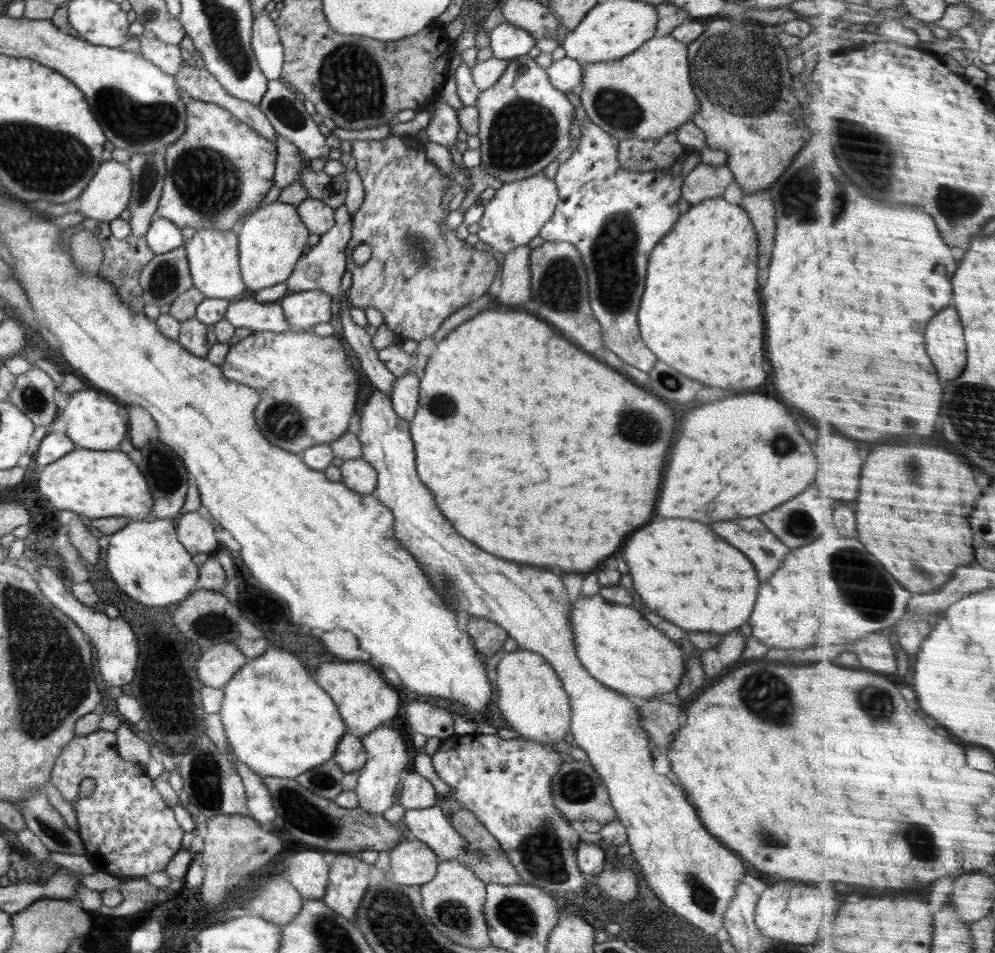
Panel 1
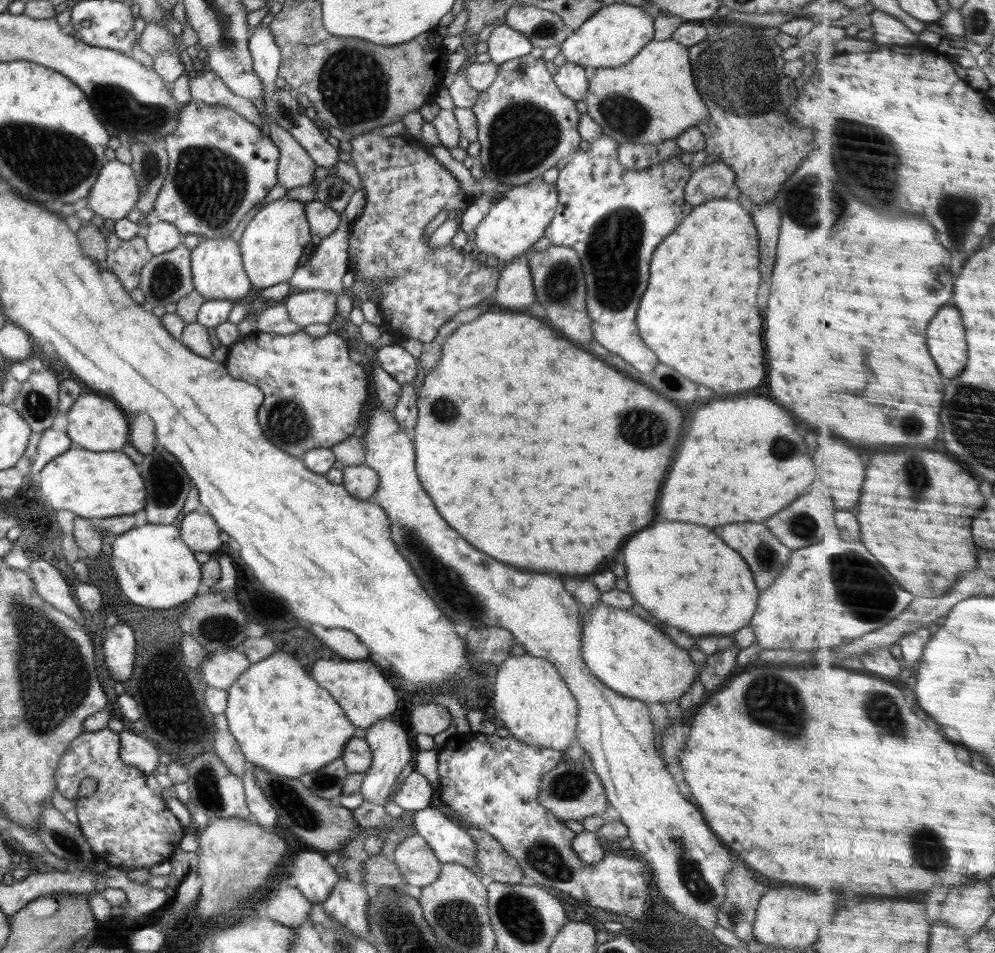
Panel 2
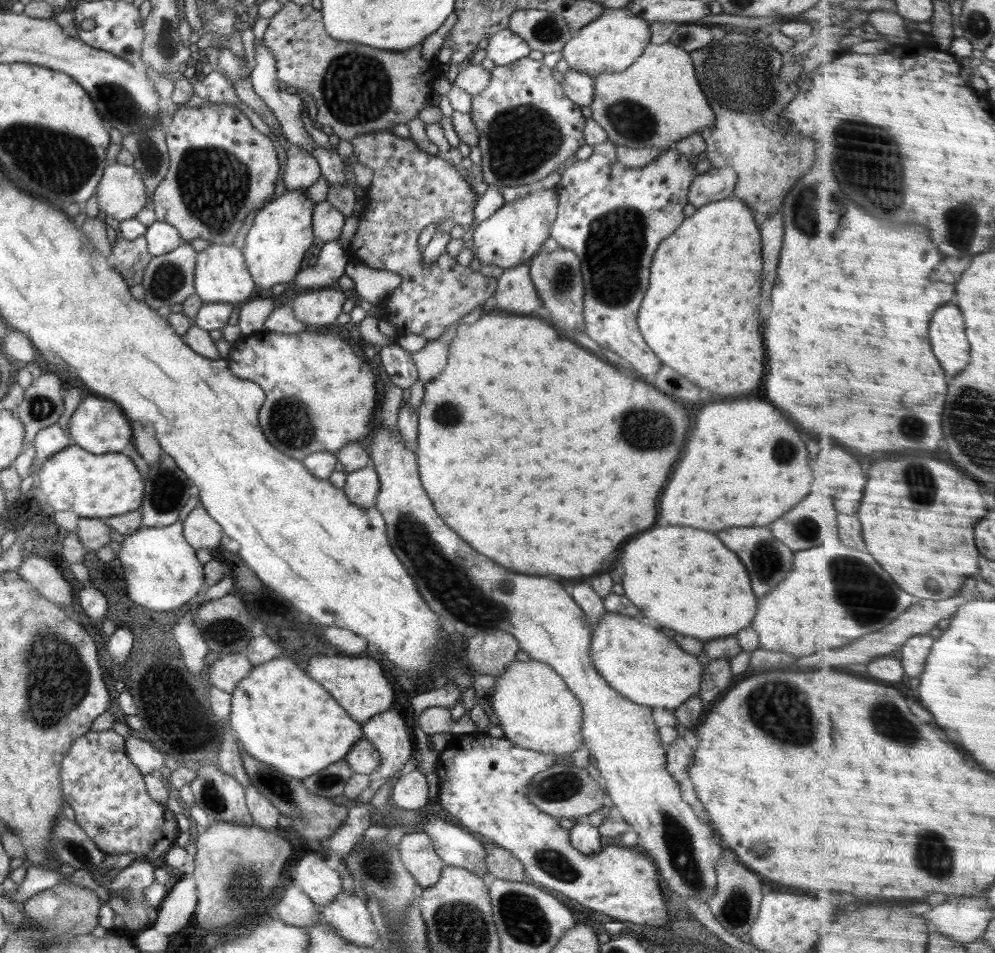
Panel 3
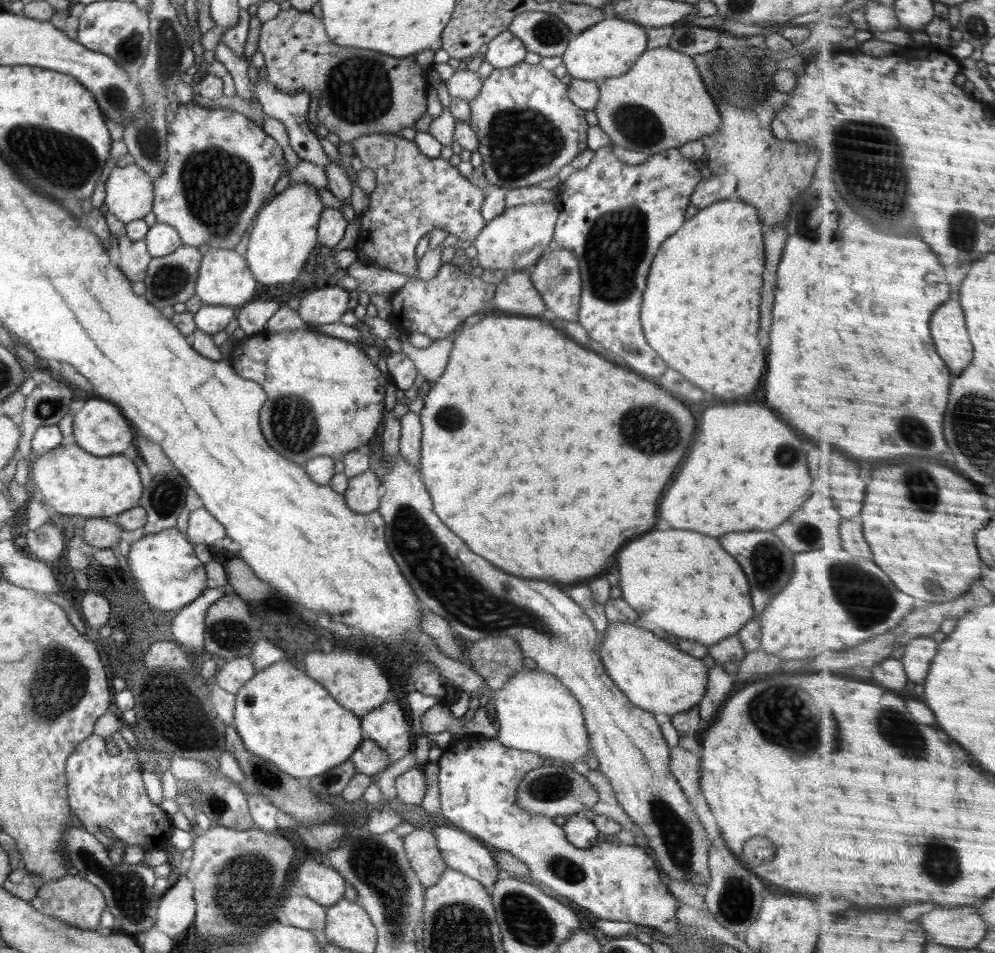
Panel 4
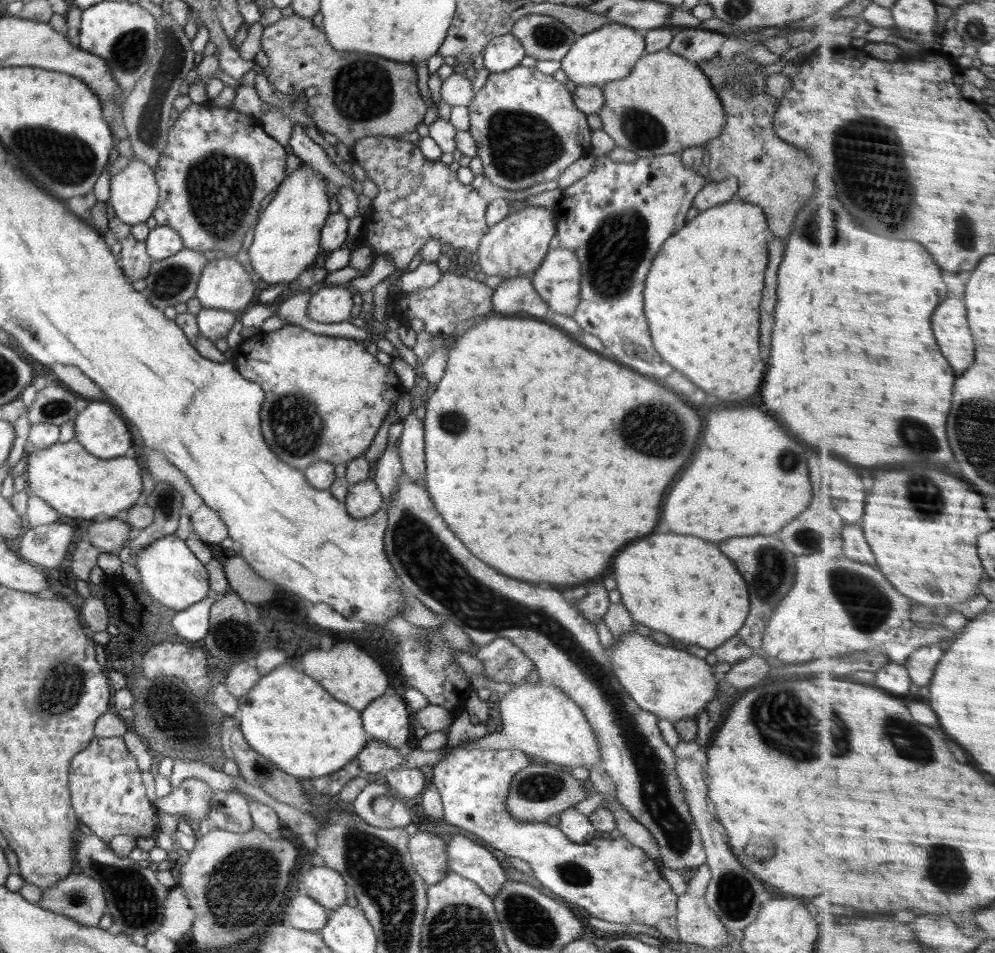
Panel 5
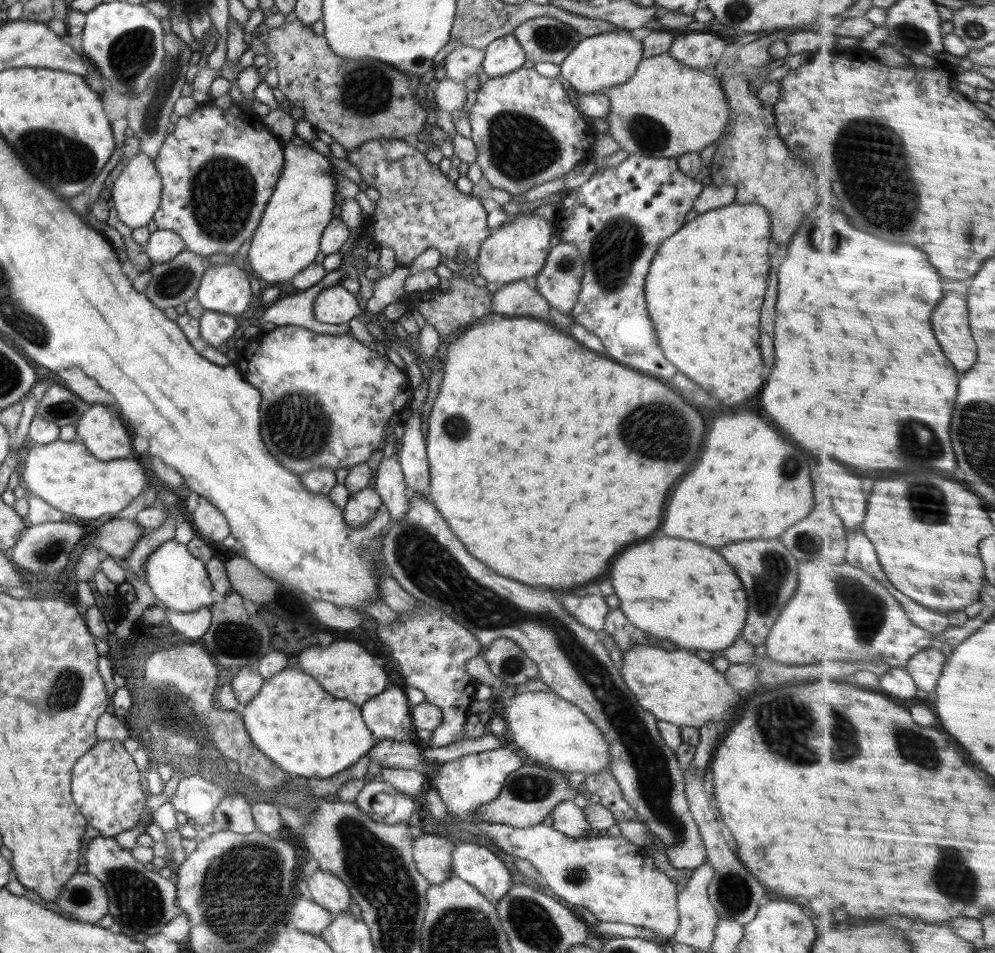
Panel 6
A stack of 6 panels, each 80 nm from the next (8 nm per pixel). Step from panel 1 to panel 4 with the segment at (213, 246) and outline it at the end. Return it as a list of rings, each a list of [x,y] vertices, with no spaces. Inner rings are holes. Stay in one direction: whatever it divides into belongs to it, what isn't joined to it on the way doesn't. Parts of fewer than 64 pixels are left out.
[[[210,248],[202,257],[198,272],[195,295],[206,305],[243,307],[252,300],[258,288],[258,281],[248,268],[245,258],[234,249]]]

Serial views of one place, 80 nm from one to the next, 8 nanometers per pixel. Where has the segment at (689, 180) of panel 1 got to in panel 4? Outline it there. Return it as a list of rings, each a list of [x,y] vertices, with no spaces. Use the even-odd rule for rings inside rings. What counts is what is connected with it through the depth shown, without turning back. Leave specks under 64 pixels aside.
[[[729,171],[720,175],[712,175],[700,181],[691,196],[691,203],[698,209],[706,208],[715,202],[734,198],[737,189],[737,179]]]

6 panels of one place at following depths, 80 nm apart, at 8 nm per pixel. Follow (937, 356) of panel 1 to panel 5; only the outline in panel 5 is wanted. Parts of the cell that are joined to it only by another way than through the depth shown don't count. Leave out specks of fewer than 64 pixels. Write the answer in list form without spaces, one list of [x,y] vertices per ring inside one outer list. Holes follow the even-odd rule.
[[[950,298],[934,314],[934,330],[946,358],[958,372],[976,362],[976,342],[968,324],[968,308],[962,298]]]

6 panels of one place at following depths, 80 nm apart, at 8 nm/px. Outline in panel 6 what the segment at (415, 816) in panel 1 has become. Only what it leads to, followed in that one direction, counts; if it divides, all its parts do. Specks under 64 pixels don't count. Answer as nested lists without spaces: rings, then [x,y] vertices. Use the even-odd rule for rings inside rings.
[[[457,841],[451,858],[452,873],[474,886],[490,902],[501,902],[513,885],[510,871],[484,842]]]

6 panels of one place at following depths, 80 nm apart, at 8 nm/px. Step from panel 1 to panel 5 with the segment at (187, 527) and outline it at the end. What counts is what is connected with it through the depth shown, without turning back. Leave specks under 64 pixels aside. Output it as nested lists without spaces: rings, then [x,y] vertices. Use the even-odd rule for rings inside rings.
[[[202,503],[200,508],[189,516],[190,528],[198,540],[206,544],[219,544],[222,540],[228,538],[228,530],[214,512],[206,503]]]

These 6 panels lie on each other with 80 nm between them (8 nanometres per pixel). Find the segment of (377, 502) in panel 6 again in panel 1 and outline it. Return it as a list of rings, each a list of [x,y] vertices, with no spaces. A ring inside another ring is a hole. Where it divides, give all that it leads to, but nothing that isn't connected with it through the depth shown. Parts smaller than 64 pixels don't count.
[[[362,458],[344,461],[340,467],[341,483],[358,494],[372,494],[377,485],[377,472]]]

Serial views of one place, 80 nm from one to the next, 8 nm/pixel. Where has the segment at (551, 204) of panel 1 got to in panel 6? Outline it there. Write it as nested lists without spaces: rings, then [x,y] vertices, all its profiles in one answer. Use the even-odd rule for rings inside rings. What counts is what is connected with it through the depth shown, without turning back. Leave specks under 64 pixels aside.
[[[522,215],[506,222],[482,243],[476,259],[480,276],[498,286],[534,278],[542,270],[550,252],[550,238],[556,235],[554,222],[538,215]]]

